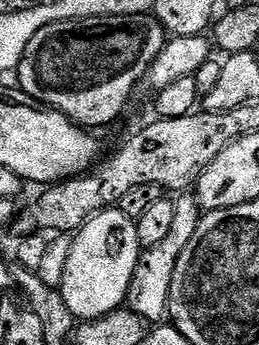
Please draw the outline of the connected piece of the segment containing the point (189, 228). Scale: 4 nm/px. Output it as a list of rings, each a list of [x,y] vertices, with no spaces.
[[[182,195],[176,201],[176,206],[177,213],[175,214],[175,222],[171,225],[171,234],[167,234],[167,238],[163,238],[163,242],[159,242],[159,246],[142,251],[139,262],[135,266],[135,274],[131,274],[129,292],[125,296],[125,304],[129,311],[139,314],[146,322],[152,322],[152,320],[157,320],[153,322],[161,322],[166,319],[169,311],[171,278],[175,278],[175,266],[179,262],[179,254],[183,254],[191,234],[195,234],[197,224],[203,215],[192,195]]]

